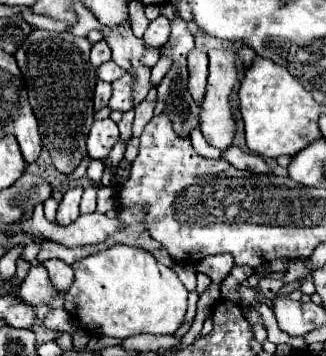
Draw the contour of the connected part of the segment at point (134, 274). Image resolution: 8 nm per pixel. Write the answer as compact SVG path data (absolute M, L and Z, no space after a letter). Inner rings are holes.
M114 245L100 253L94 253L94 255L88 255L84 259L76 261L72 265L72 269L76 273L76 279L70 287L70 291L64 295L64 309L68 313L74 313L86 331L90 331L90 327L92 327L100 335L118 337L118 339L134 337L140 333L170 335L184 321L188 289L184 287L184 283L178 279L178 275L170 267L158 263L148 251L144 251L140 247Z

